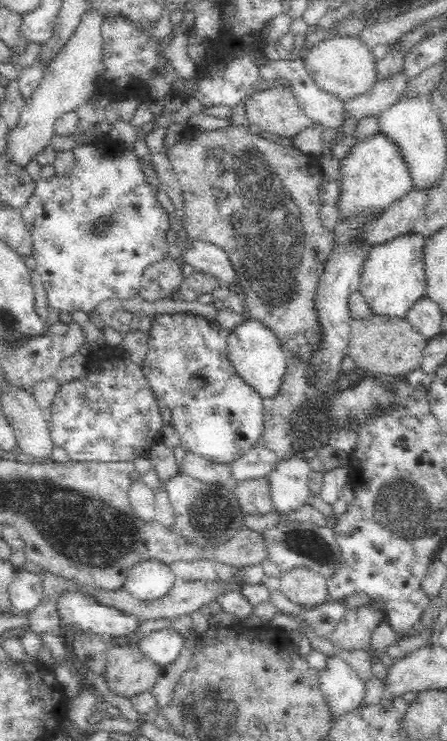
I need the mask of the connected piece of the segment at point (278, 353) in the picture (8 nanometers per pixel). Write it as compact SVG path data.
M254 319L246 320L229 332L227 357L238 376L251 386L262 399L274 399L281 392L283 377L287 372L287 359L284 348L274 333Z

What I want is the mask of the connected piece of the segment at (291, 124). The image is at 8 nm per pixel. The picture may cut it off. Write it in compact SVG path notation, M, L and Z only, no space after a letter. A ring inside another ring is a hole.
M290 86L255 90L244 102L250 128L276 136L292 136L313 126Z

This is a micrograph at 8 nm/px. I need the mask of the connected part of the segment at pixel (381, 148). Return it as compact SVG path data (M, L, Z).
M382 130L367 136L364 140L356 139L346 158L341 160L340 175L340 217L364 211L385 210L414 185L414 177L404 159L402 147Z

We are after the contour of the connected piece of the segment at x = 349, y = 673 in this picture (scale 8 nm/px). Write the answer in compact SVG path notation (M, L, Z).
M332 655L327 657L326 666L324 666L324 670L320 671L320 689L326 695L330 707L334 709L334 713L341 717L345 712L364 702L366 683L358 676L356 667L352 666L347 660Z

